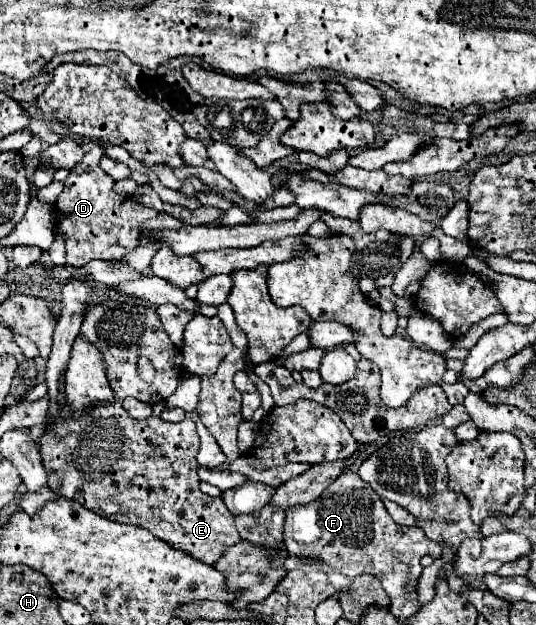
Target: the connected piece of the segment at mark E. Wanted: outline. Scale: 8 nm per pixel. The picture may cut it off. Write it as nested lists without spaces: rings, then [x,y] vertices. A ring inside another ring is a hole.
[[[64,373],[60,377],[60,393],[58,393],[58,415],[52,417],[52,423],[44,431],[40,439],[40,455],[42,465],[48,473],[48,485],[56,495],[66,499],[74,499],[80,495],[80,503],[94,511],[96,515],[130,523],[142,529],[148,529],[152,535],[162,539],[174,549],[180,549],[194,559],[200,559],[206,565],[216,563],[216,559],[224,553],[228,545],[238,541],[238,531],[234,529],[234,515],[226,509],[222,499],[208,497],[200,491],[198,481],[198,461],[196,453],[200,447],[200,439],[196,433],[196,423],[186,417],[180,423],[166,423],[160,417],[148,419],[132,419],[122,409],[122,403],[116,401],[98,401],[92,405],[82,417],[70,417],[66,413],[66,393],[64,393]]]

